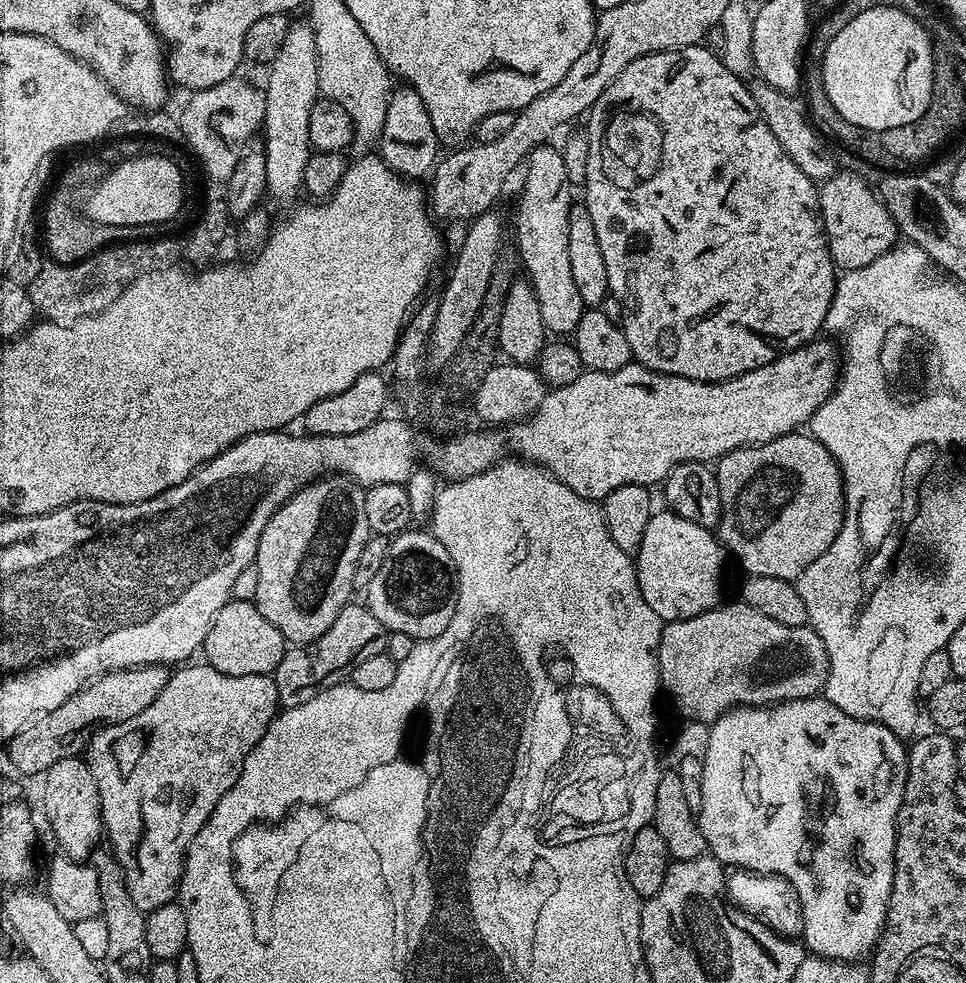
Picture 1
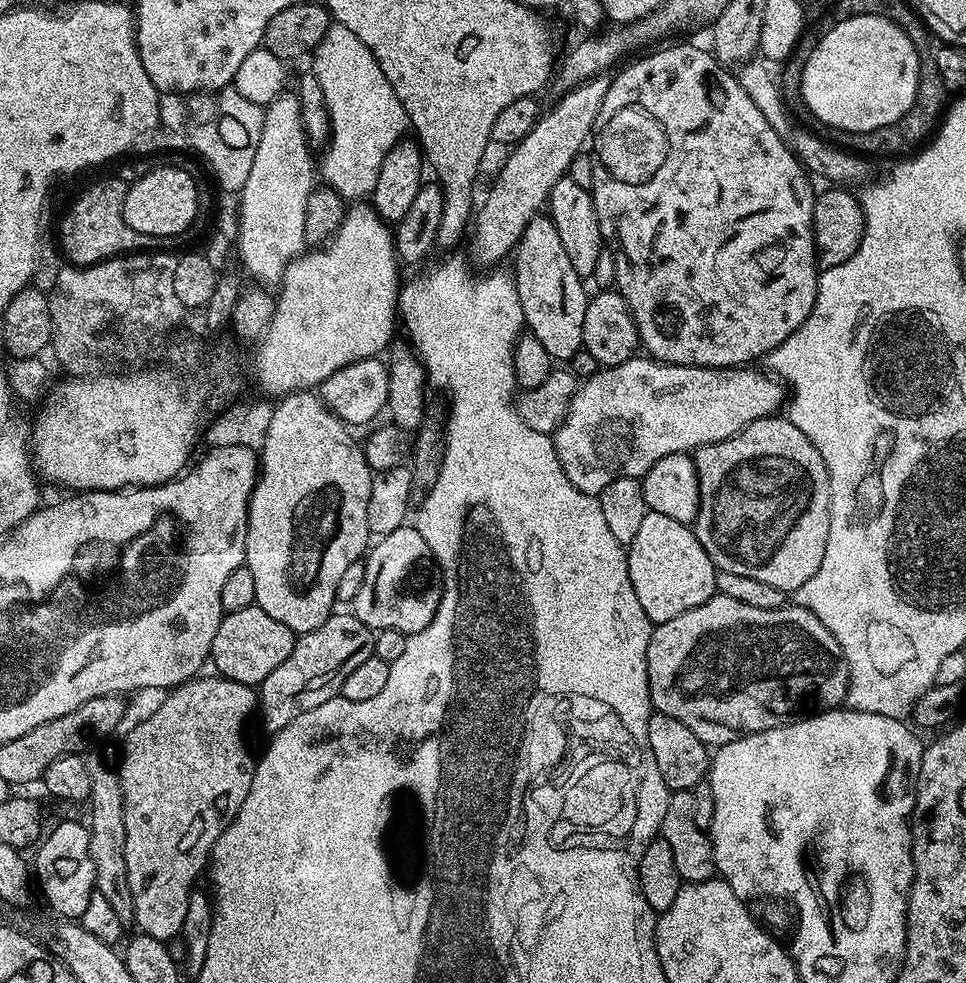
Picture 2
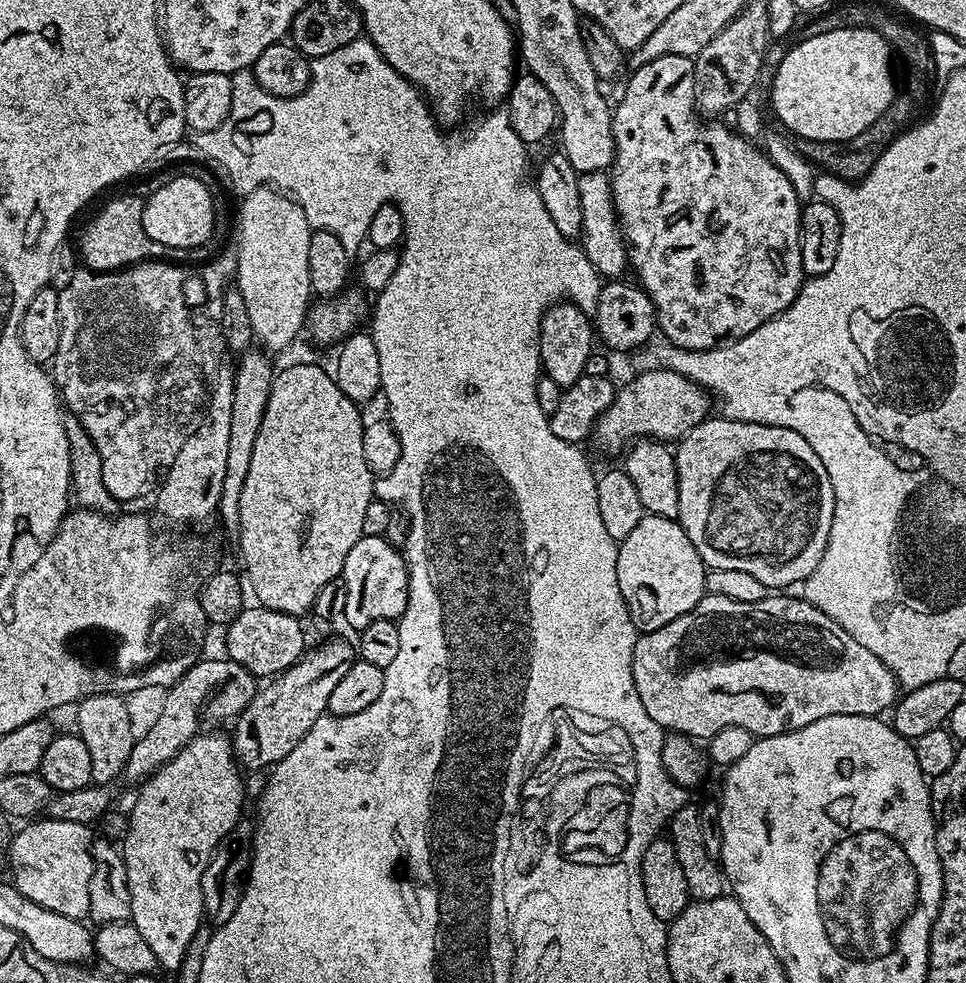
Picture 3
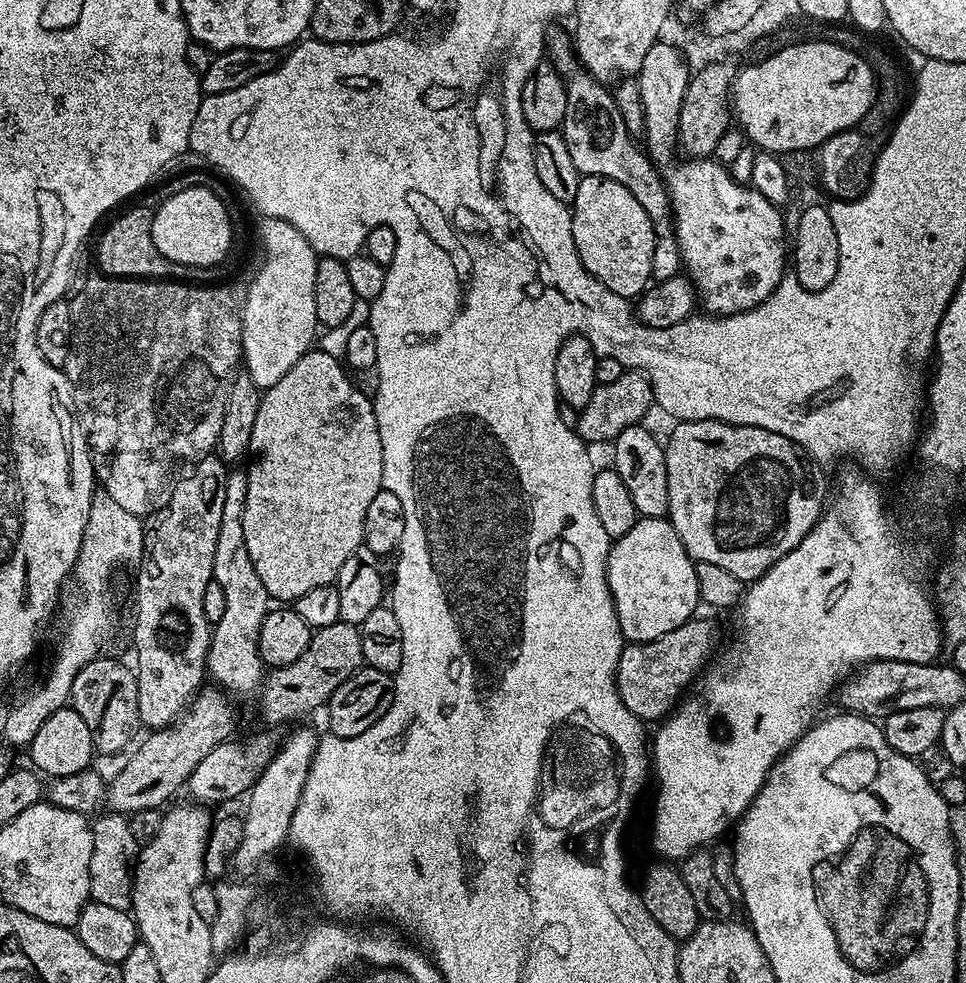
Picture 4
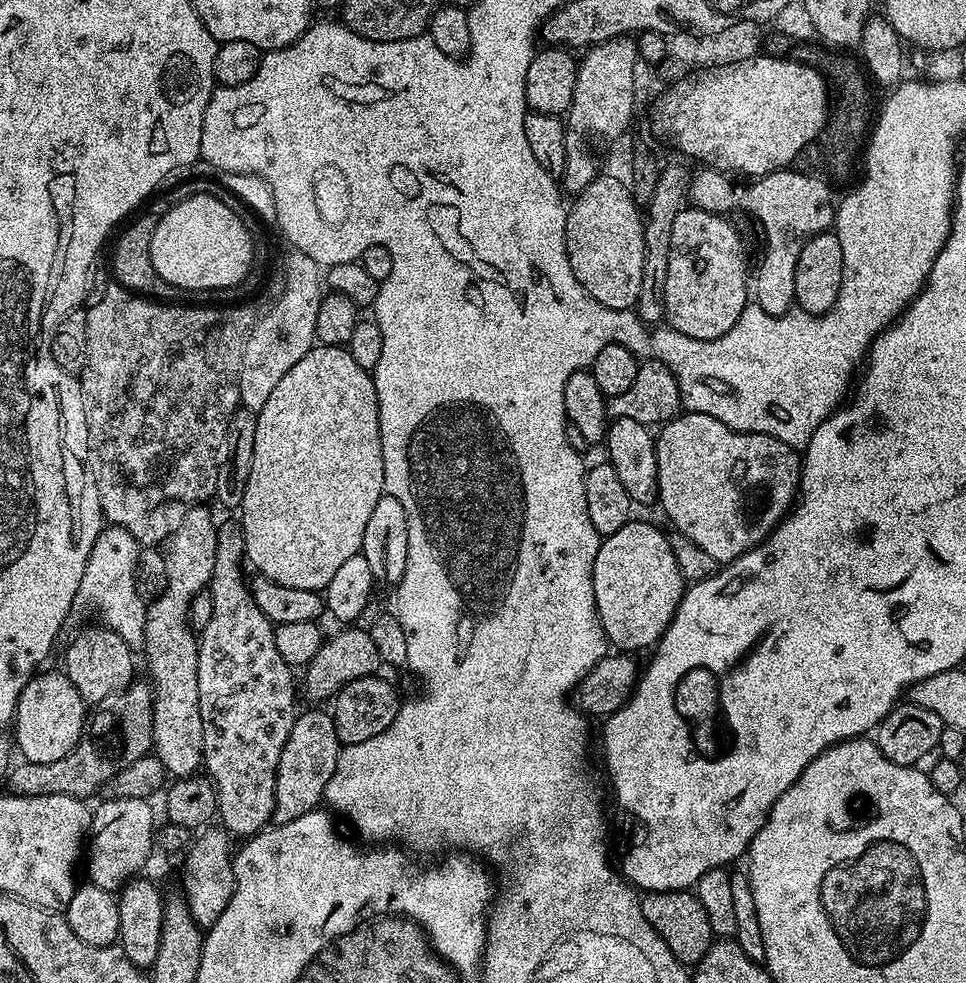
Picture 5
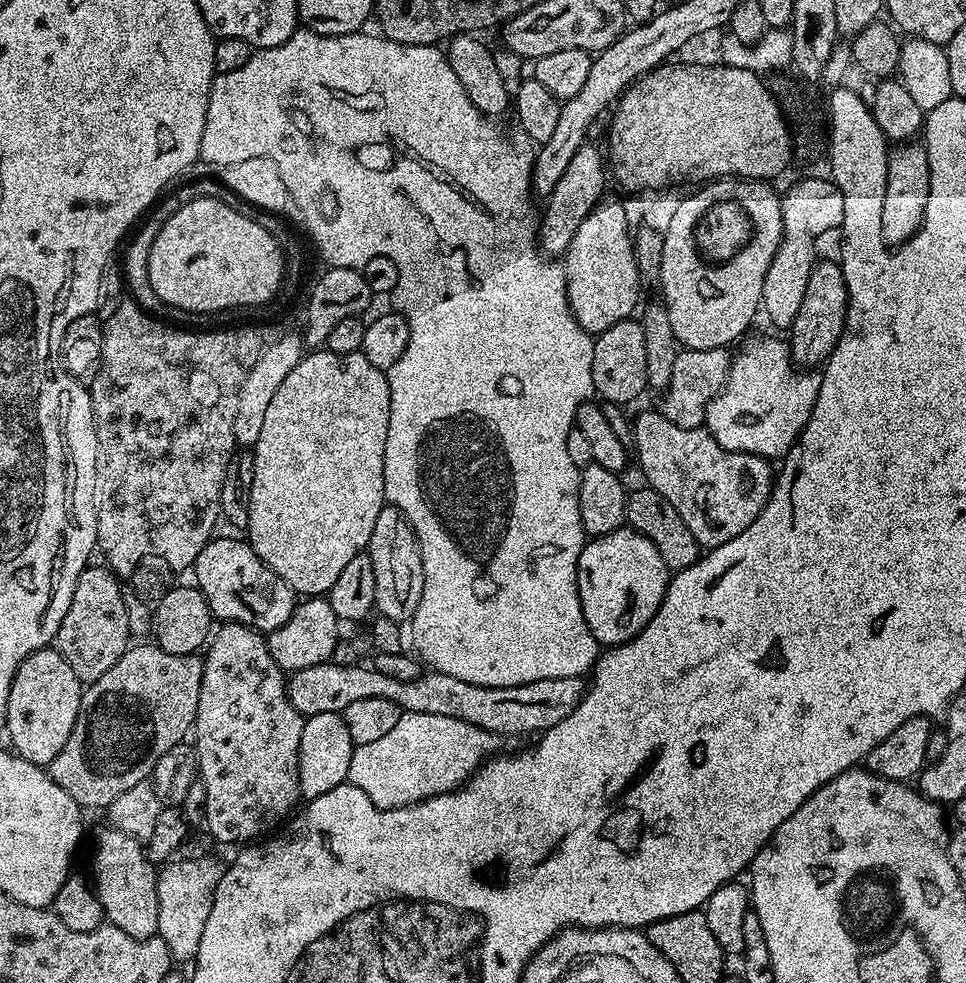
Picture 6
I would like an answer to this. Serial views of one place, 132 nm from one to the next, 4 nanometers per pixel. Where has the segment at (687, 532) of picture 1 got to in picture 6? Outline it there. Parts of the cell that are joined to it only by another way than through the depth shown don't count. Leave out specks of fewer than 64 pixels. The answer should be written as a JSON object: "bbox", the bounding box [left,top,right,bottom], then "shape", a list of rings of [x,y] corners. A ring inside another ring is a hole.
{"bbox":[576,526,670,646],"shape":[[[625,526],[605,536],[591,537],[580,550],[576,585],[584,621],[586,626],[590,626],[590,634],[594,634],[597,644],[615,646],[633,640],[647,626],[650,618],[654,618],[668,589],[669,579],[670,570],[666,562],[662,562],[662,554],[658,554],[654,542],[650,542],[650,538],[646,538],[641,532],[635,532],[632,527]]]}

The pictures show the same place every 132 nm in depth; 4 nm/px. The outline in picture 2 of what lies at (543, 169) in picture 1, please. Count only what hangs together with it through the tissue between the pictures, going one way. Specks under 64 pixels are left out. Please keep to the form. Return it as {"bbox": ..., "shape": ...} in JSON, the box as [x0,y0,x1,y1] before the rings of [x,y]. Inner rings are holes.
{"bbox":[514,214,590,361],"shape":[[[541,214],[534,217],[515,246],[515,256],[514,279],[518,302],[522,302],[524,328],[531,336],[538,338],[538,342],[542,342],[546,354],[550,354],[553,361],[571,361],[572,355],[584,347],[582,318],[586,318],[590,292],[584,289],[585,281],[578,270],[574,270],[570,257],[562,247],[551,216]]]}

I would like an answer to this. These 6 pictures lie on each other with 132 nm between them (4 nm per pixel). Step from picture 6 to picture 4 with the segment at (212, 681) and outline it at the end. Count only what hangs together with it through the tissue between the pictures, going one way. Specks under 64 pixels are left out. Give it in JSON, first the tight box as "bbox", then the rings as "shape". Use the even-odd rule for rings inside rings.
{"bbox":[207,468,270,696],"shape":[[[234,468],[229,471],[212,572],[213,581],[222,586],[226,610],[211,629],[212,641],[209,642],[207,658],[207,675],[211,678],[213,676],[217,680],[213,681],[225,693],[237,692],[240,696],[255,688],[257,691],[264,683],[266,665],[258,650],[258,634],[270,611],[270,597],[266,586],[262,586],[262,578],[258,578],[258,570],[254,570],[254,562],[250,562],[243,529],[242,514],[245,510],[247,485],[248,475],[243,469]]]}

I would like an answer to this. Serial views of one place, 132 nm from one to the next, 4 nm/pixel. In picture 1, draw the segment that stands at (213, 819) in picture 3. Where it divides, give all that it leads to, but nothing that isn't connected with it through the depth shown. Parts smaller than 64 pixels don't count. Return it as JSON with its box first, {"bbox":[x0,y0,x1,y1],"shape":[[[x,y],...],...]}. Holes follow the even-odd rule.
{"bbox":[86,662,281,914],"shape":[[[206,662],[199,663],[177,667],[166,686],[162,686],[162,694],[142,714],[134,714],[134,718],[126,718],[121,724],[97,727],[86,749],[90,774],[94,774],[100,795],[107,847],[122,866],[134,906],[145,914],[177,899],[184,873],[184,853],[210,818],[214,806],[222,802],[226,790],[238,782],[250,750],[266,734],[281,707],[278,686],[271,675],[222,674],[222,670],[214,670]]]}

